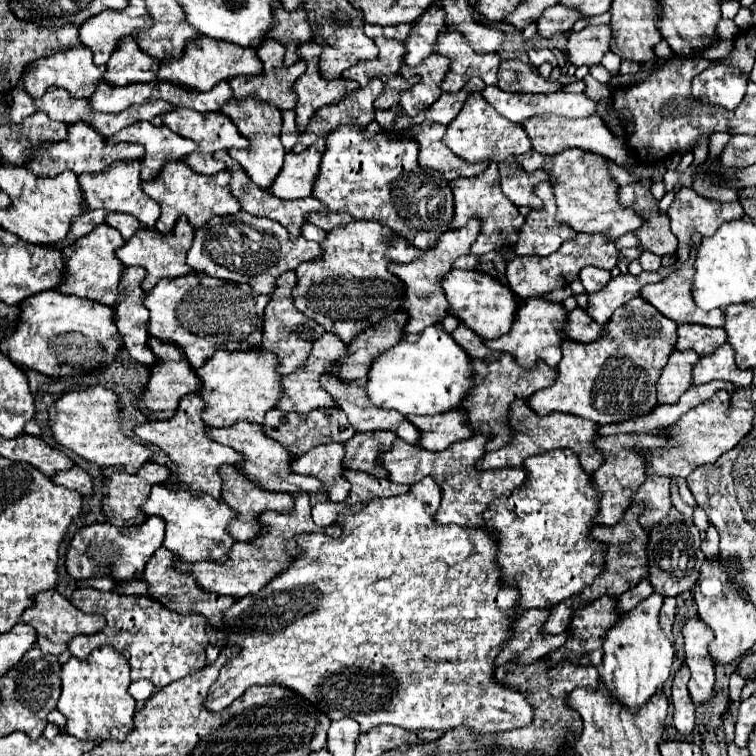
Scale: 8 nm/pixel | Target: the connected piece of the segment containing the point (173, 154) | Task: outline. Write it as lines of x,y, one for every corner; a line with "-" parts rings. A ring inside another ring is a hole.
139,121
137,125
121,129
117,135
109,137
109,141
133,141
145,145
145,157
141,159
143,181
157,179
161,169
169,161
183,161
189,153
197,149
197,145
191,139
179,137
177,133
169,131
169,127
157,129
147,121

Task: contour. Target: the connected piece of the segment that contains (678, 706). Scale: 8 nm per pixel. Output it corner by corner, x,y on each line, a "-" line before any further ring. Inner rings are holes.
683,665
675,677
671,687
671,703
673,703
673,725
681,735
689,735
695,729
695,703
687,691
689,669

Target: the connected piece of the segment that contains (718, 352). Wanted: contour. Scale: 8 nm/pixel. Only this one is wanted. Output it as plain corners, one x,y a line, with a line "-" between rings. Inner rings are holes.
729,343
717,347
711,355
701,357
693,367
693,383
709,383
713,379
733,381
739,387
749,387
753,379
751,369
741,369
735,365
735,351

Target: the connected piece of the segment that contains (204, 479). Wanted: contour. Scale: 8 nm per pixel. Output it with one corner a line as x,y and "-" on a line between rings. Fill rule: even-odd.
193,393
193,395
185,397
185,401
181,401
175,417
171,417
167,421
149,421
145,425
135,427
135,433
141,441
159,445
169,455
169,459
177,463
177,467
179,467
177,483
179,485
187,487
189,491
201,491
215,499
221,499
223,481
219,475
219,467
221,465
241,465
245,461
245,457
241,453
237,453
235,449
209,439
209,435
207,435
209,427
203,421
203,411
205,411
205,401
197,393

